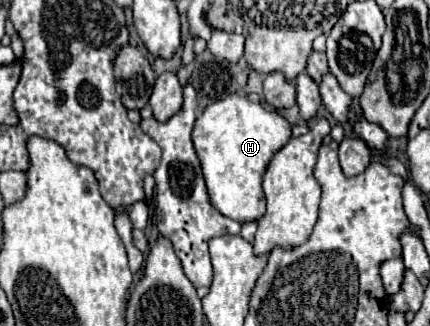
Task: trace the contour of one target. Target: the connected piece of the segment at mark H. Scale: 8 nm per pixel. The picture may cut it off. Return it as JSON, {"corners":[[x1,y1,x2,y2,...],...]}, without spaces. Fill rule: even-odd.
{"corners":[[236,92,204,108,202,116,196,118,192,140,202,162,210,200,218,212,238,222,258,220,264,214,262,174,276,148,282,148,292,136,290,130,292,124,276,110,268,110]]}

